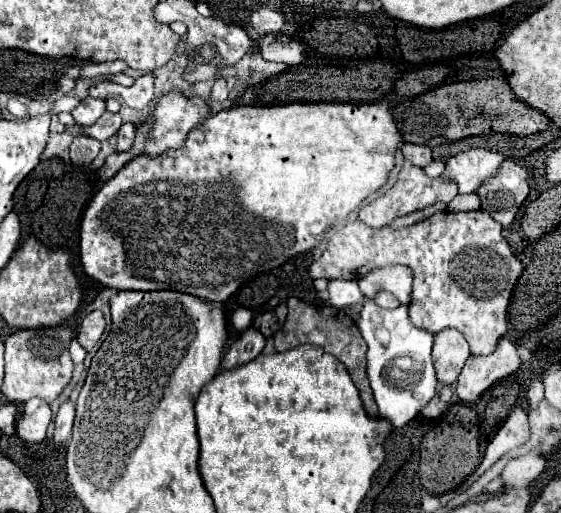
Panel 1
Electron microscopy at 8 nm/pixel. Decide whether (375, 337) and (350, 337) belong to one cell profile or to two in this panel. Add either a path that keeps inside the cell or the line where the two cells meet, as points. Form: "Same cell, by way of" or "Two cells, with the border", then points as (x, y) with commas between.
Two cells, with the border (356, 322), (362, 338), (364, 338), (367, 344), (366, 376), (368, 376), (373, 390), (379, 417)

